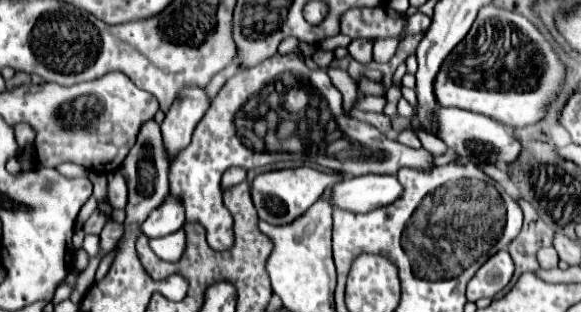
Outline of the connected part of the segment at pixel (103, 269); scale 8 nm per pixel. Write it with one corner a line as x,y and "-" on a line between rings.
117,247
113,251
108,253
105,257
103,257
95,274
96,282
100,281
107,274
109,267
111,266
111,263
113,262
116,252
117,252

